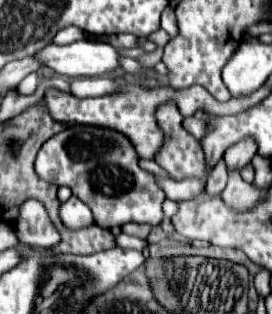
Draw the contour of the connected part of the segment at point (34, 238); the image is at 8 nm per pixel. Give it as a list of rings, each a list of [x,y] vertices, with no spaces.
[[[28,202],[22,206],[22,212],[16,224],[16,236],[22,244],[54,246],[58,240],[58,230],[50,222],[40,202]]]

